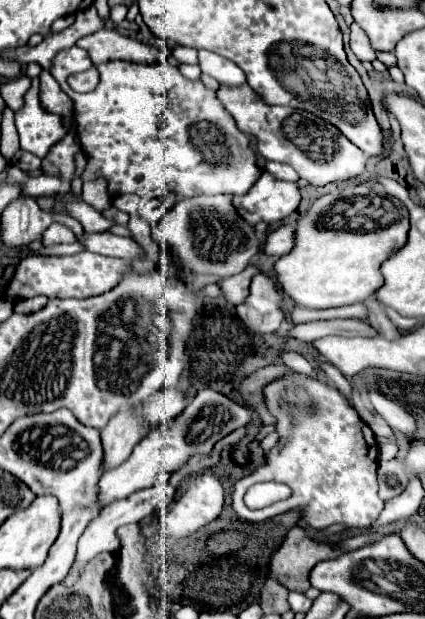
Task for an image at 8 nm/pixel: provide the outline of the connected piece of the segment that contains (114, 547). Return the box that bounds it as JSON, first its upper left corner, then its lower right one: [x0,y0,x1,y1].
[63,486,175,584]

